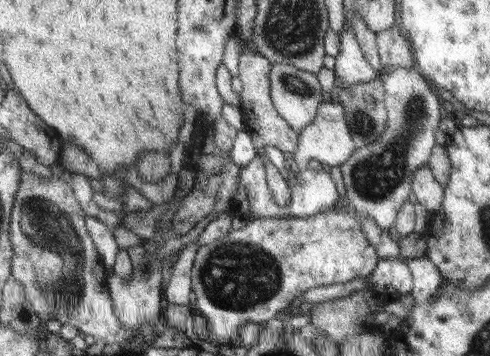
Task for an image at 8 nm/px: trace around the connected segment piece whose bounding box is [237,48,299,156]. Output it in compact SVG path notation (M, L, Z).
M245 48L239 58L238 78L242 81L243 90L240 94L240 110L246 120L246 131L252 136L257 156L263 156L264 147L276 147L282 152L294 152L298 147L299 133L278 114L270 96L271 62L258 51Z

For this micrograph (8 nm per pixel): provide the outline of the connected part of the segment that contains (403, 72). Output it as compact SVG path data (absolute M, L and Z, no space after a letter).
M402 67L380 68L380 78L386 89L387 126L373 143L366 146L358 146L351 159L340 166L346 189L346 196L350 205L354 207L355 213L364 217L370 217L380 229L388 232L395 226L396 215L400 207L408 202L408 196L412 192L412 176L418 168L426 167L431 158L431 152L436 146L434 132L440 126L440 98L426 82L422 73L418 74L415 67L410 69Z

